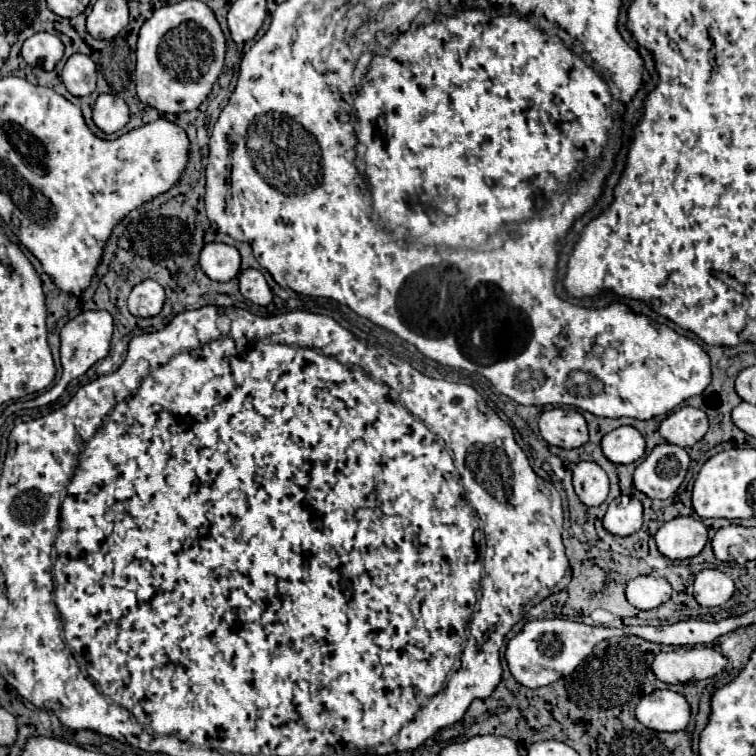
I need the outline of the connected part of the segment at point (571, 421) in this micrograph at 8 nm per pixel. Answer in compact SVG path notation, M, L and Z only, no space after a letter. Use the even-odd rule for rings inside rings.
M551 408L539 418L539 430L547 444L559 448L579 448L589 440L587 422L575 408Z

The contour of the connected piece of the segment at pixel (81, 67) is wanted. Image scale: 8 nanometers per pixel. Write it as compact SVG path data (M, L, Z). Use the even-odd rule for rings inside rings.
M73 54L63 68L63 84L73 96L89 96L95 92L97 82L97 66L85 54Z

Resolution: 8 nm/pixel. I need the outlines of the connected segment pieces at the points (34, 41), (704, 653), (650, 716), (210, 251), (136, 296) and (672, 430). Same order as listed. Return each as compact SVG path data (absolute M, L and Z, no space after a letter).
M37 32L23 42L21 56L33 68L53 70L55 64L63 58L63 50L65 46L57 36L49 32Z
M709 646L677 648L659 652L653 660L653 674L665 684L683 684L689 680L705 680L717 676L727 658Z
M655 690L653 694L641 698L635 708L635 716L649 730L679 732L685 730L691 712L681 694L671 690Z
M211 242L211 244L203 246L201 256L199 256L199 264L211 280L229 282L231 278L235 278L239 274L241 256L235 246Z
M143 280L141 284L137 284L131 290L131 294L127 298L129 312L133 316L141 316L141 318L159 314L163 308L163 302L165 302L165 292L155 280Z
M683 406L669 414L661 424L659 424L659 434L669 442L677 446L693 446L699 442L709 428L707 414L699 408Z

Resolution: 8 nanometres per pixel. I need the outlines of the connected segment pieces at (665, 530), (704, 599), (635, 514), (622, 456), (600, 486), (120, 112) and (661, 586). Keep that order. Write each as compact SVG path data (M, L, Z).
M677 516L659 528L655 542L659 552L671 560L693 558L707 544L707 528L693 516Z
M705 568L695 576L693 596L701 606L721 606L733 596L733 580L721 570Z
M635 496L615 498L603 518L603 526L617 536L629 536L641 530L643 524L643 506Z
M621 426L603 436L601 448L613 464L631 464L645 454L645 438L637 428Z
M579 462L573 470L573 488L585 506L599 506L609 494L609 478L595 462Z
M101 94L93 106L93 122L105 134L119 132L129 122L129 108L119 96Z
M637 576L627 582L625 596L631 606L639 610L651 610L669 600L671 584L657 576Z

